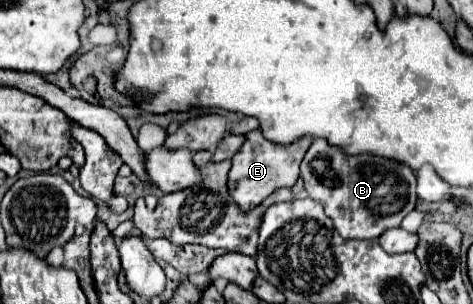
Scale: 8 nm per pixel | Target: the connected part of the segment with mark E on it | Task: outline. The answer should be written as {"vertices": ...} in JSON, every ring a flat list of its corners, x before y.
{"vertices":[[254,129,246,135,246,143,240,147,238,155,232,159,232,169,228,175,228,193,242,211,258,207,268,195,280,187,292,187,298,179,298,165,312,143,310,135,300,137,290,145,278,145,268,141,260,129]]}

